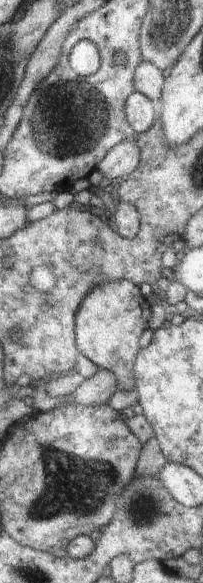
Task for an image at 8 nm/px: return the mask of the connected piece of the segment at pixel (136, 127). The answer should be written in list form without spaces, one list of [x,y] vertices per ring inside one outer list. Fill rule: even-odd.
[[[138,91],[132,92],[126,98],[124,113],[136,135],[150,129],[158,119],[156,104]]]

